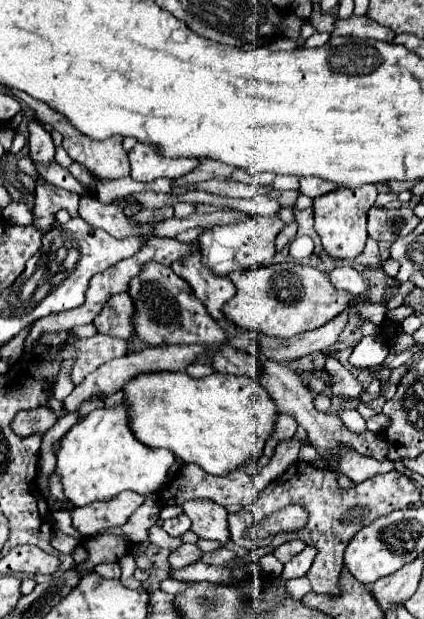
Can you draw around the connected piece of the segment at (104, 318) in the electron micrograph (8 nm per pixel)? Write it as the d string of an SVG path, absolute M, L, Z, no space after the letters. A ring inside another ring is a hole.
M123 293L123 295L109 297L109 301L101 309L101 313L93 319L93 325L97 327L99 333L127 341L127 339L135 337L133 317L135 317L133 299Z

